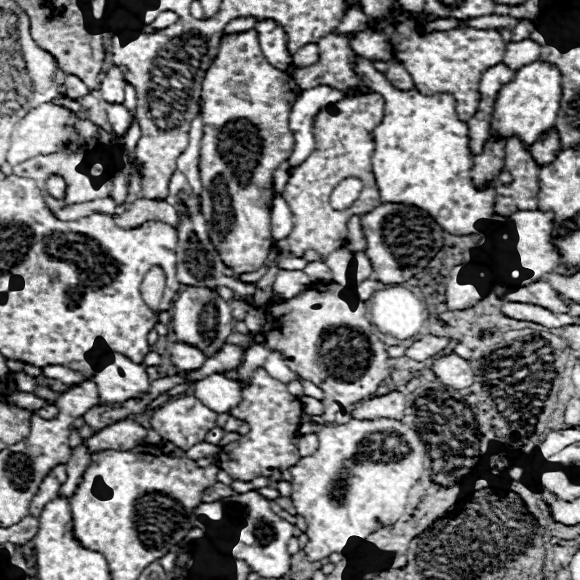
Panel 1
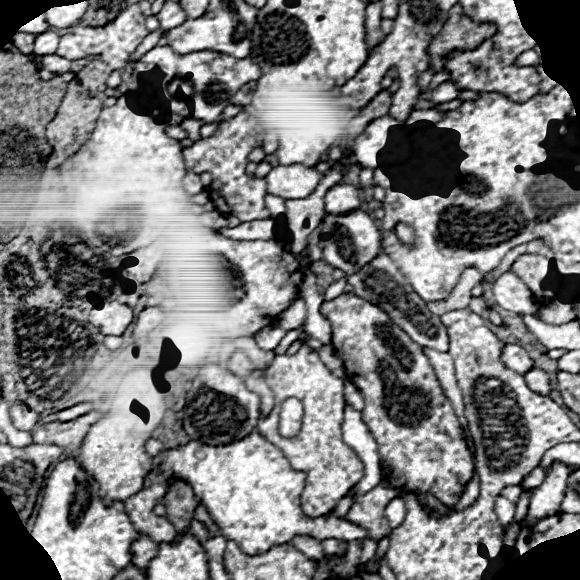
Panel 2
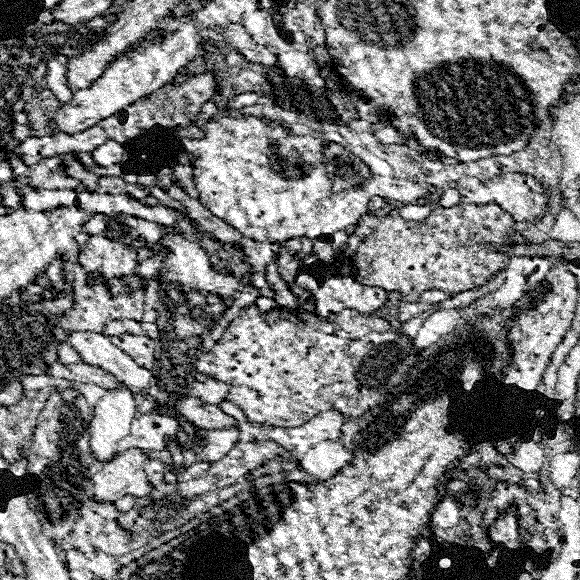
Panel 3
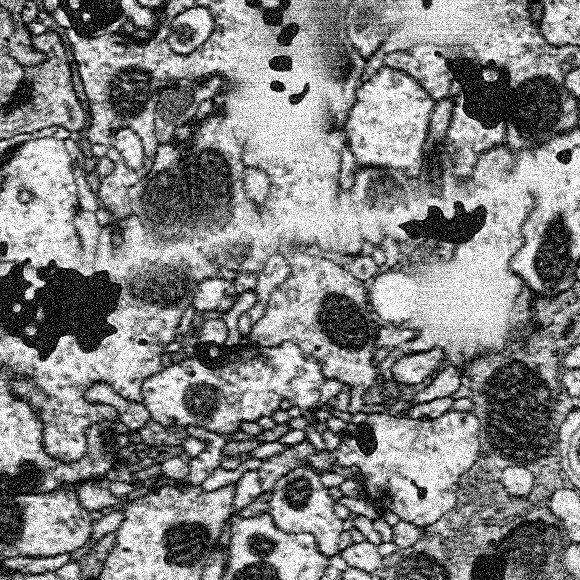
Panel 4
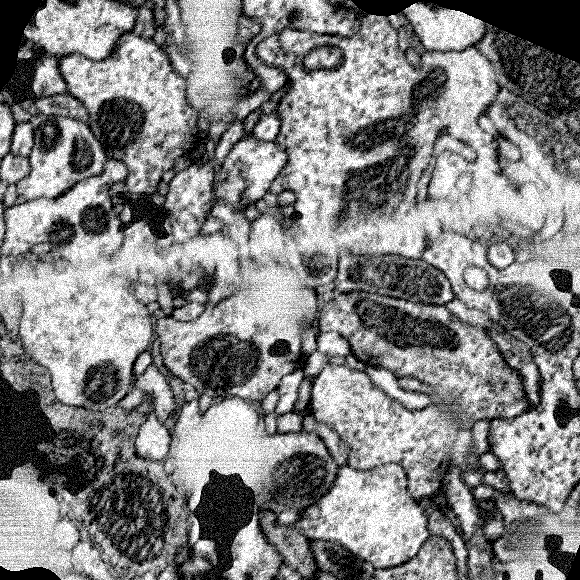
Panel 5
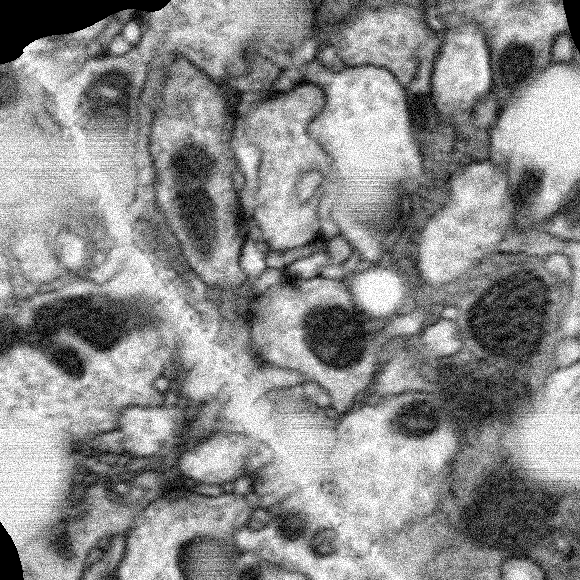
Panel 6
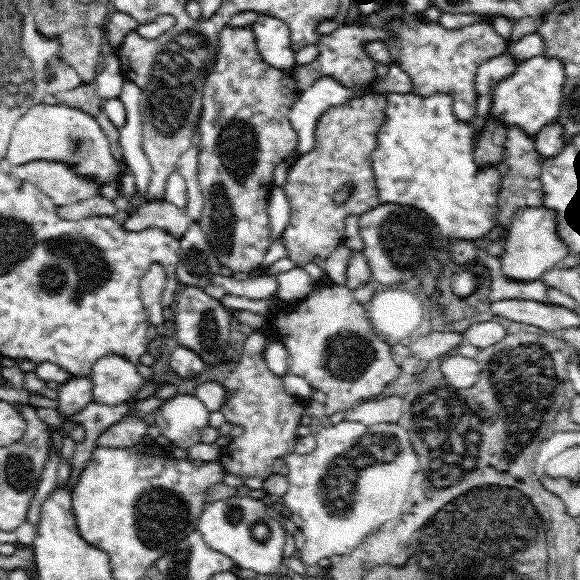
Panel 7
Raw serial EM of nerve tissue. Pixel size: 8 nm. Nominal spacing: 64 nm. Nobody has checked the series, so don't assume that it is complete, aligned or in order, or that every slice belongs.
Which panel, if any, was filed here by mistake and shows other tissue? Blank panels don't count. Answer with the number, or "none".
3

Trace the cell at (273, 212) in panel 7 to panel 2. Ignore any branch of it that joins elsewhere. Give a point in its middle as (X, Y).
(331, 362)

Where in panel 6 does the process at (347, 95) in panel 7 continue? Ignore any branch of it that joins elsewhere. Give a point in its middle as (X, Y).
(247, 156)

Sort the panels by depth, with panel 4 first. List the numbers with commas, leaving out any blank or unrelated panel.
4, 5, 6, 2, 1, 7

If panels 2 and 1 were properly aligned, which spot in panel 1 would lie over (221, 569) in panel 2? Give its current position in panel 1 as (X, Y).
(485, 100)

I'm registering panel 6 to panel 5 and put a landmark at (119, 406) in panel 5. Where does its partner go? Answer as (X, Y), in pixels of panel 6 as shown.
(431, 390)

